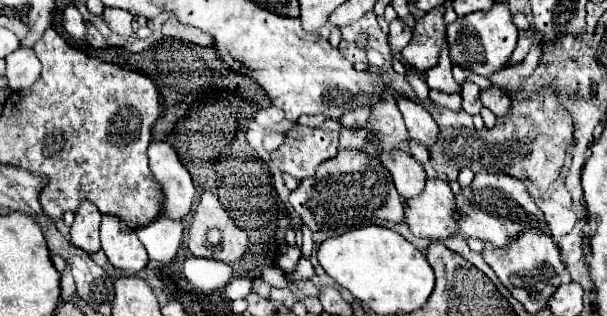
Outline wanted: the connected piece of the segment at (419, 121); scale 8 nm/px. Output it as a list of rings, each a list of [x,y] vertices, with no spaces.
[[[397,95],[397,107],[405,119],[405,127],[413,139],[423,143],[425,147],[431,147],[435,143],[435,137],[439,135],[439,127],[433,121],[433,117],[423,109],[423,105],[411,101],[405,95]]]

